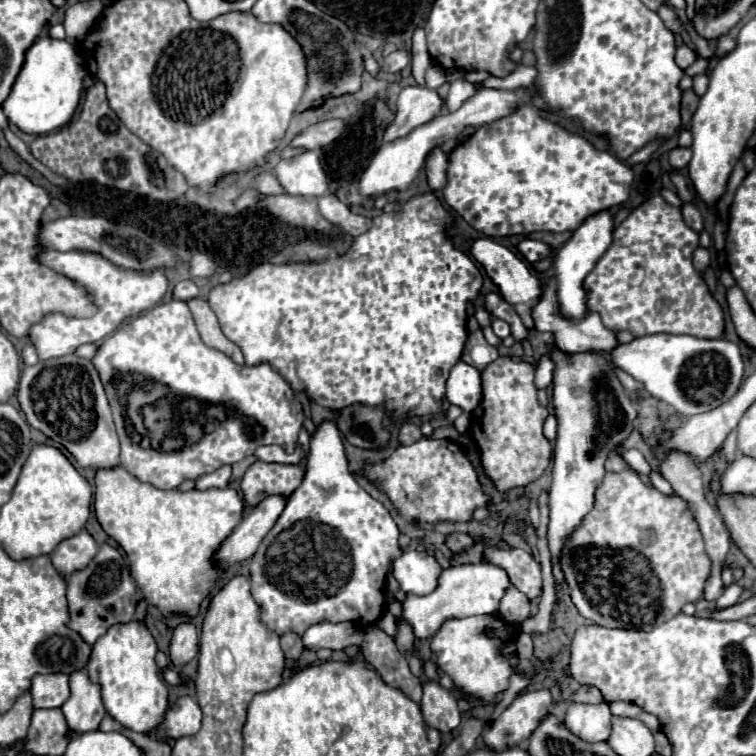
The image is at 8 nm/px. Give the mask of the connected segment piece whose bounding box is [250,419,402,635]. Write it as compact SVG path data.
M332 419L320 421L310 435L310 455L300 487L290 495L276 525L250 559L252 595L262 607L262 621L278 635L284 635L286 631L302 635L310 625L326 619L356 621L362 627L374 623L386 609L386 591L382 591L386 571L402 553L398 535L400 531L390 517L390 511L372 499L352 477L336 423Z

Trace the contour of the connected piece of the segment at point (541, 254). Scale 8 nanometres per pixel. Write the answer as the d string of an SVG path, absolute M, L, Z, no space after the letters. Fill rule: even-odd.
M522 239L522 241L518 243L518 251L520 251L530 263L534 263L534 261L544 259L544 257L550 253L550 247L548 247L546 243L542 243L542 241L536 241L536 239Z

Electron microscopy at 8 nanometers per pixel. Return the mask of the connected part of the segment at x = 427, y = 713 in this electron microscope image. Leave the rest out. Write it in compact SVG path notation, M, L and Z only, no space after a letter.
M438 681L424 683L424 697L420 707L422 707L424 721L430 727L438 729L440 733L448 733L456 729L460 723L460 711L456 699Z

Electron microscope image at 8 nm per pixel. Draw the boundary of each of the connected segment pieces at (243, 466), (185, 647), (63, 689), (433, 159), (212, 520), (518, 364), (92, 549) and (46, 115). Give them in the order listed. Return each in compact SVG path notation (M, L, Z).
M251 455L244 458L242 461L234 463L232 465L232 476L230 479L230 483L240 480L248 467L255 461L256 457L254 455Z
M182 621L172 635L170 641L170 661L174 667L182 667L190 663L198 655L198 631L192 621Z
M50 673L50 675L36 675L32 679L32 699L36 709L50 709L62 707L62 703L70 697L68 675L64 673Z
M436 147L426 159L426 177L432 191L444 191L446 185L446 169L448 169L448 155Z
M122 465L112 469L96 469L96 495L94 511L102 529L124 549L130 561L130 573L138 583L144 599L156 605L164 615L184 613L188 617L196 615L200 601L216 585L218 569L212 563L212 553L216 547L232 533L232 529L244 517L244 501L232 487L224 489L194 489L194 491L162 491L154 485L142 483L138 477L132 477Z
M498 357L482 371L482 401L472 411L470 417L470 437L478 445L478 459L486 473L486 477L494 483L494 487L502 493L514 489L516 485L528 485L536 481L544 469L550 465L552 459L552 443L544 437L542 425L548 417L548 409L542 407L536 399L536 385L534 385L534 365L522 359L512 357Z
M80 531L78 535L64 539L52 553L52 565L58 569L62 577L70 577L72 573L84 569L88 561L96 555L96 541L88 535L88 531Z
M52 37L36 39L26 51L24 65L12 85L8 99L2 103L8 121L32 135L46 135L54 129L60 129L70 121L78 107L84 75L86 67L74 45Z

